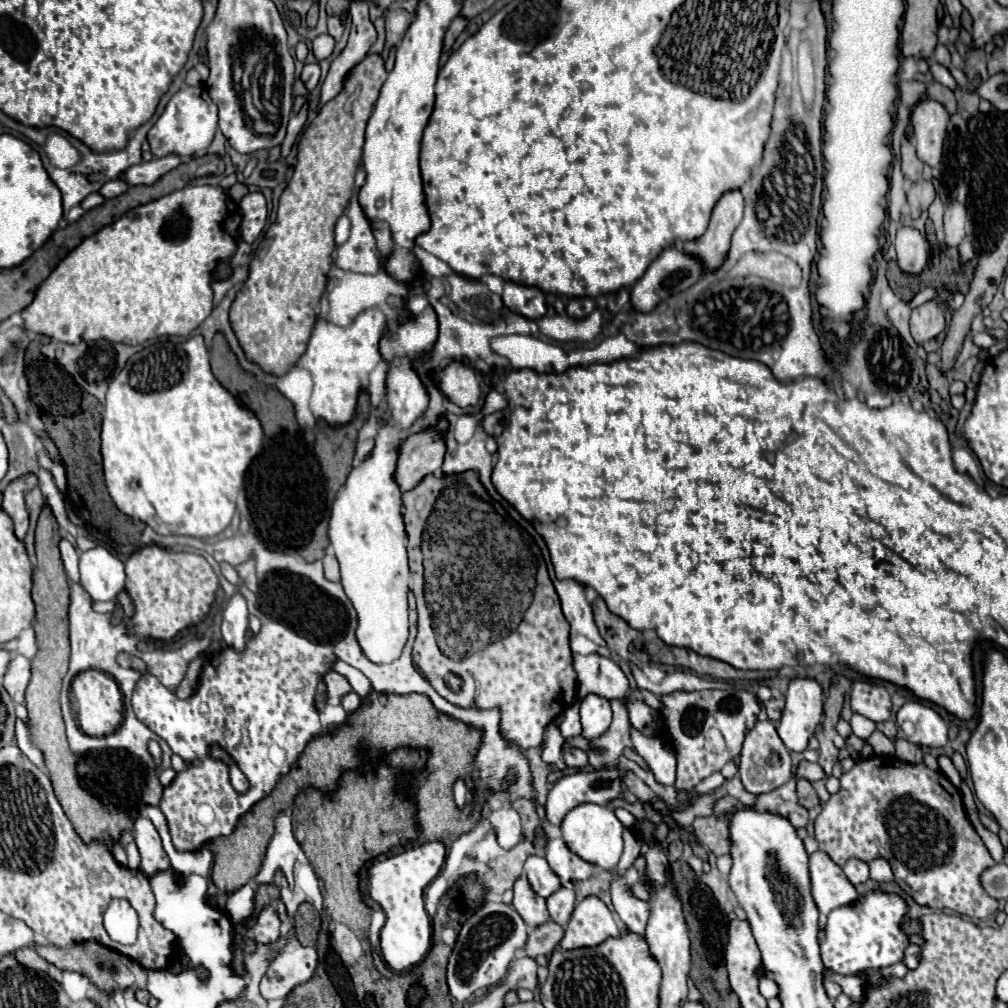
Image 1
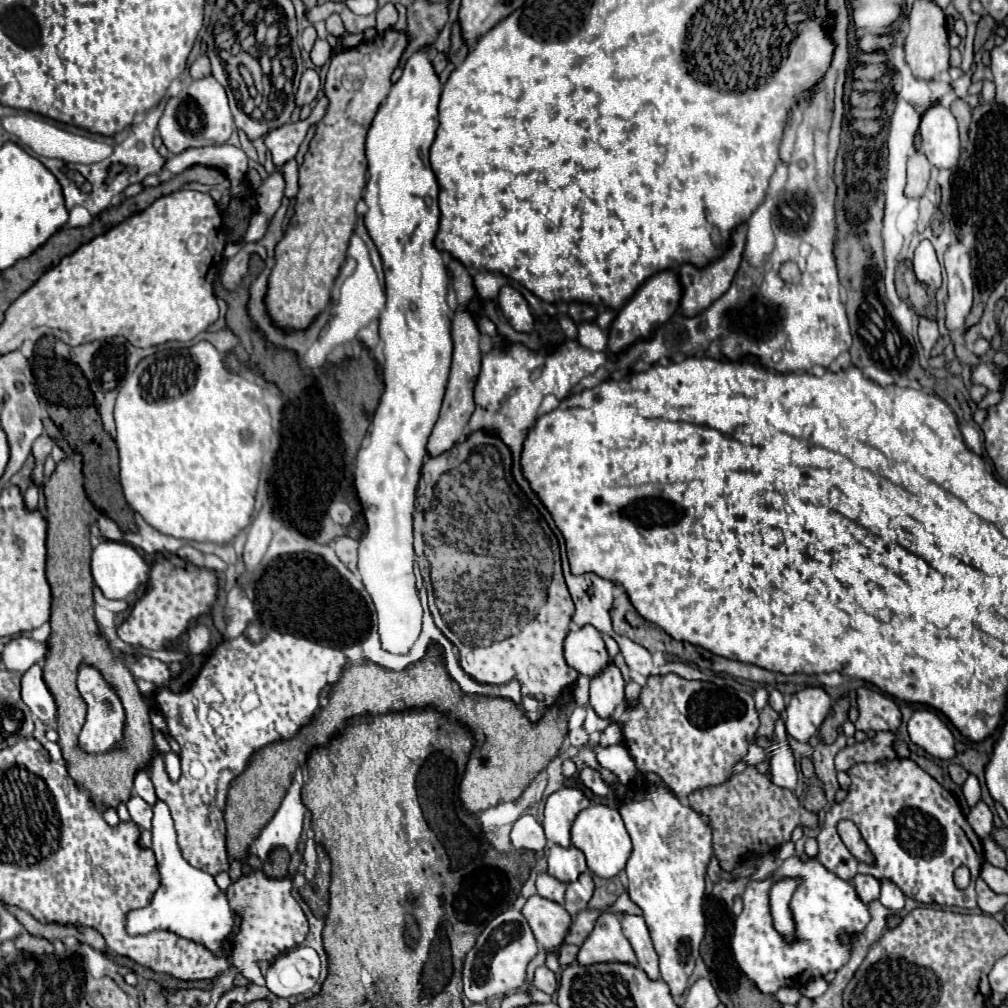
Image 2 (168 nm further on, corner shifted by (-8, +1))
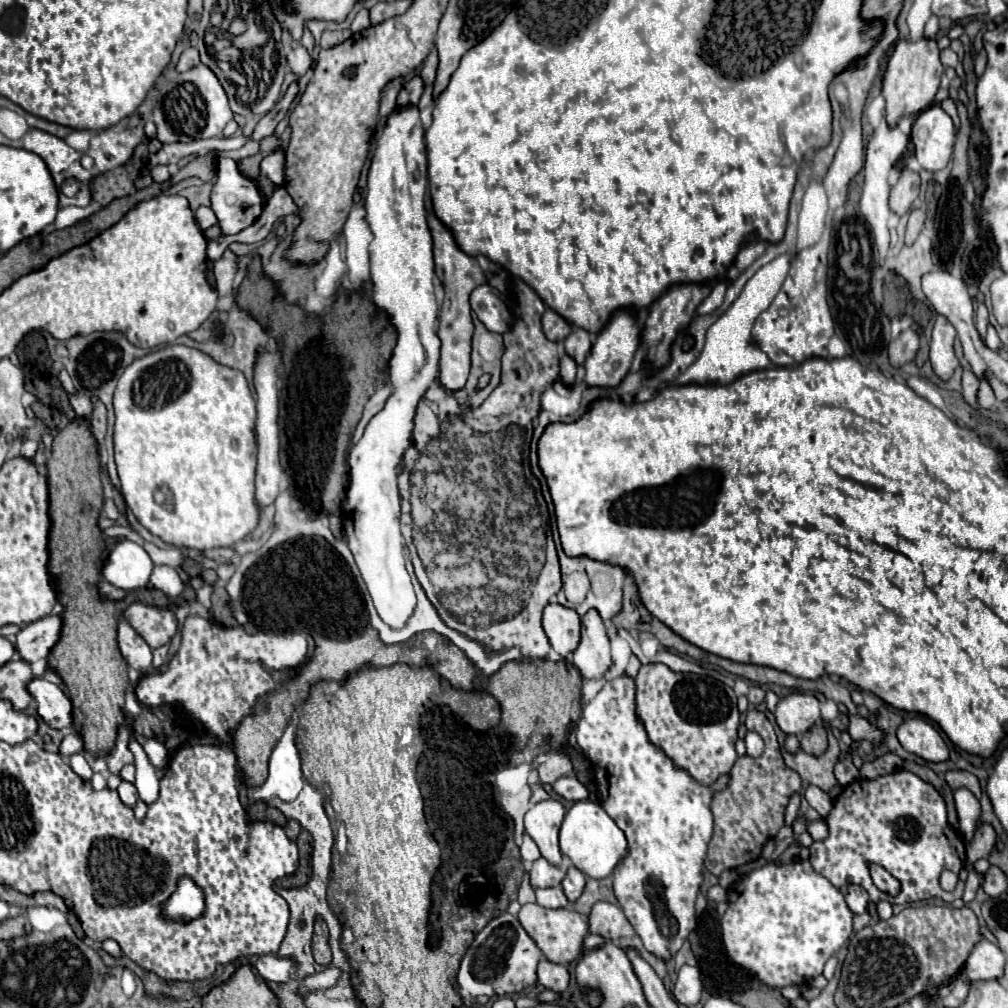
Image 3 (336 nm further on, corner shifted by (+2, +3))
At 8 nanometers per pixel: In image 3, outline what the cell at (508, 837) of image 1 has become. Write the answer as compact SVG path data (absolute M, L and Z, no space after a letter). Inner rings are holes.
M524 832L522 836L522 844L520 844L520 854L524 860L528 862L534 862L540 858L540 852L538 852L538 846L534 844L534 840L530 840L530 836Z

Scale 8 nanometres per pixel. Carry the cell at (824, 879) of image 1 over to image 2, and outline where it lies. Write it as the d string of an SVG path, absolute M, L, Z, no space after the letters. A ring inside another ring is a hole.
M790 856L778 866L776 878L800 878L800 884L790 900L790 912L794 914L796 924L794 940L788 942L774 928L768 904L772 878L754 880L744 890L744 910L736 918L732 938L732 952L736 962L764 994L774 994L784 986L800 988L806 986L812 976L816 978L840 970L850 960L856 938L870 922L868 906L858 898L854 886L826 870L820 862L816 862L816 858L804 862L798 856ZM842 932L850 934L850 942L840 940Z

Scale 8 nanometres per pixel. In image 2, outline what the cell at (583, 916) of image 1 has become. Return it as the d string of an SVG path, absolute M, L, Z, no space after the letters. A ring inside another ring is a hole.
M602 914L588 936L588 940L582 944L578 962L582 966L600 964L600 962L622 962L636 966L636 954L622 934L620 920L614 914Z

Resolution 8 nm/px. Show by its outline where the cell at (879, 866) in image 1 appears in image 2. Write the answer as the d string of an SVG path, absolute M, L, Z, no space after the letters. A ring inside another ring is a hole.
M880 882L882 884L882 894L880 902L890 908L890 910L902 910L904 908L904 894L892 886L892 882Z

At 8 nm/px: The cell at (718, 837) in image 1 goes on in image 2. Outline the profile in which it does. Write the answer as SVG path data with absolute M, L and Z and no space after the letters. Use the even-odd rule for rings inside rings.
M756 766L734 774L724 786L692 792L688 802L692 808L710 816L714 852L722 870L732 870L742 862L742 858L760 858L772 854L778 846L790 840L790 834L796 826L818 826L818 818L800 806L798 796L792 790L776 786L772 778L768 774L760 774Z

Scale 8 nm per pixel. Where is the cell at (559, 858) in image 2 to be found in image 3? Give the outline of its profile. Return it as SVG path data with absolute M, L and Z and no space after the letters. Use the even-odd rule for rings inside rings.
M538 858L530 866L530 878L532 878L532 888L550 888L558 886L566 872L554 864L550 864L546 858Z

